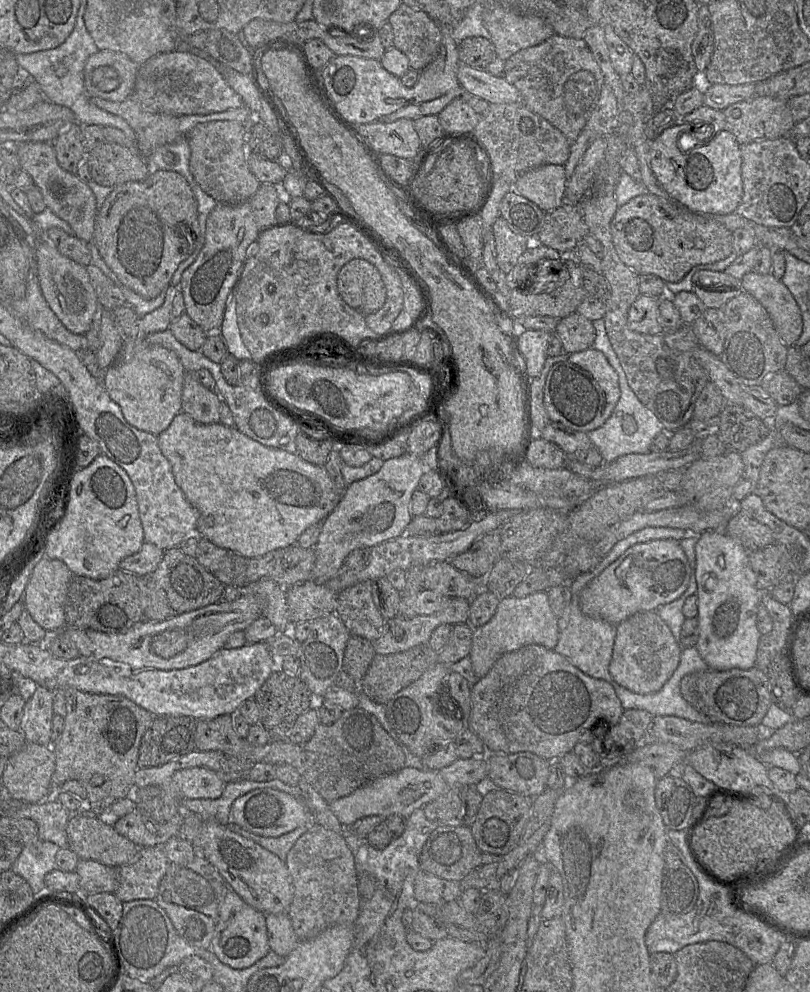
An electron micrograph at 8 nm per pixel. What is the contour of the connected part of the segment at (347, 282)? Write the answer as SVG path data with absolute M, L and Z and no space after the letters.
M361 258L350 260L338 273L342 300L362 315L378 312L387 300L387 287L378 269Z

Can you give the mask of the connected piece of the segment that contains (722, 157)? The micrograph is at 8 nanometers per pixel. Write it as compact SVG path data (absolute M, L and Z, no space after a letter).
M681 118L678 120L678 123L675 125L666 128L660 135L658 135L654 140L649 143L649 167L655 176L656 180L660 184L660 186L668 193L671 199L677 202L679 205L688 209L689 211L703 214L706 216L719 216L719 215L727 215L736 212L736 209L741 203L743 196L743 183L741 177L741 148L740 144L736 140L735 136L728 130L723 129L720 131L716 131L707 123L699 127L692 127L692 131L690 133L685 133L683 131L687 130L691 125L687 121L683 121Z

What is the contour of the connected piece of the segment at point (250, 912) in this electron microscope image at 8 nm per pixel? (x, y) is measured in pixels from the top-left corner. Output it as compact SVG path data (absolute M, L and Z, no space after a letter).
M228 886L228 892L219 907L218 923L210 949L222 963L233 969L252 966L270 951L265 917L266 914L248 905Z

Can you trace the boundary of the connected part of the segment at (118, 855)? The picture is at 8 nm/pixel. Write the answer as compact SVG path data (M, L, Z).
M90 812L73 813L66 827L68 847L80 859L94 860L110 867L120 867L132 863L140 848L119 834L107 816L96 816Z

